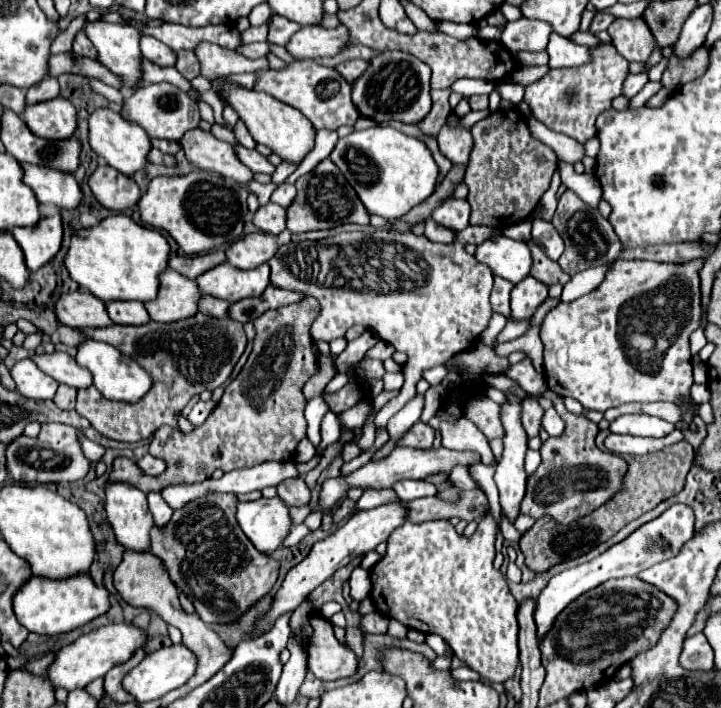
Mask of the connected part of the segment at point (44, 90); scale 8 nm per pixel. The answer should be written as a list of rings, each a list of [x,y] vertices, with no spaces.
[[[52,78],[52,80],[42,80],[40,84],[28,88],[28,94],[26,94],[26,104],[38,104],[38,102],[46,102],[46,100],[52,100],[56,98],[60,92],[58,88],[58,80]]]

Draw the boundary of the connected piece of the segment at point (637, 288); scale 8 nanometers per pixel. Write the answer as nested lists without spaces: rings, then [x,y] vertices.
[[[696,258],[696,260],[690,260],[690,262],[684,262],[684,264],[660,264],[660,262],[646,262],[646,260],[616,260],[616,262],[612,262],[610,264],[610,268],[608,268],[608,274],[606,274],[606,278],[602,280],[602,284],[596,288],[596,290],[592,290],[590,294],[586,294],[586,296],[580,296],[578,300],[574,300],[574,302],[570,302],[570,304],[558,304],[556,308],[552,308],[550,312],[548,312],[548,316],[544,318],[544,324],[542,324],[542,330],[540,330],[540,336],[542,336],[542,342],[544,342],[544,376],[546,376],[546,382],[548,382],[548,388],[552,388],[552,392],[556,392],[558,396],[562,396],[562,398],[566,398],[566,396],[570,396],[570,398],[574,398],[574,400],[578,400],[586,410],[600,410],[600,412],[606,412],[608,408],[616,408],[616,406],[620,406],[620,404],[626,404],[626,402],[672,402],[672,404],[680,404],[680,400],[690,400],[690,404],[692,404],[692,416],[698,416],[698,404],[694,404],[692,402],[692,398],[690,398],[690,388],[692,388],[692,362],[690,362],[690,344],[688,344],[688,338],[690,338],[690,334],[702,324],[702,304],[700,304],[700,268],[704,266],[704,258]]]

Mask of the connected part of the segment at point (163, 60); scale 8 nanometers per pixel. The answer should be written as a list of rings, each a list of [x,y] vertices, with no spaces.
[[[144,36],[140,40],[140,48],[142,48],[142,56],[146,60],[150,60],[162,68],[176,64],[176,52],[152,36]]]

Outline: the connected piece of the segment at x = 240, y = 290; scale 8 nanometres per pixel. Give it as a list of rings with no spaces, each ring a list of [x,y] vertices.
[[[224,262],[224,266],[216,266],[208,270],[208,274],[200,274],[196,284],[202,294],[210,294],[232,304],[248,296],[260,296],[270,284],[270,266],[260,264],[252,270],[240,270]]]

